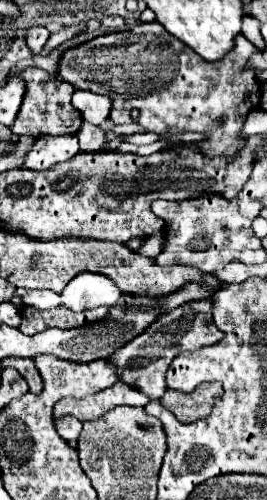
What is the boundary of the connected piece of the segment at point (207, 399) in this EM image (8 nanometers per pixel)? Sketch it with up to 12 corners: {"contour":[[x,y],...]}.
{"contour":[[203,382],[191,394],[167,390],[161,404],[179,422],[205,418],[223,388]]}

